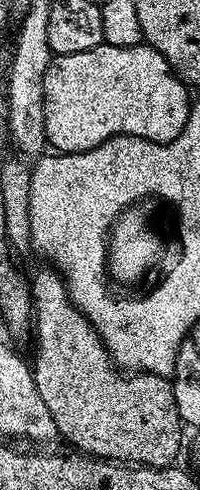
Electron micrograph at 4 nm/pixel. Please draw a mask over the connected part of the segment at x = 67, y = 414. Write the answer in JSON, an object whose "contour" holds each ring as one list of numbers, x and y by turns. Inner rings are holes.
{"contour":[[53,271,38,272,32,276,30,294,34,297,32,317,32,345,34,360,32,371,36,390,44,398,44,406,56,422,59,437,71,444,71,449,100,460,143,468,169,468,175,463,182,448,184,425,176,410,174,385,165,376,151,372,127,374,119,370,106,353,96,330,82,317,78,307,70,301,66,285]]}

